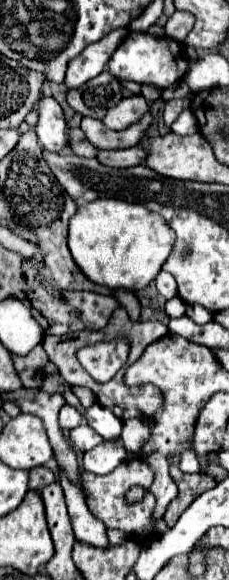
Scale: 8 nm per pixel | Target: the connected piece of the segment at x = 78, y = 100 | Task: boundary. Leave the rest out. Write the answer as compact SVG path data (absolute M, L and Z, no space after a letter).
M107 71L67 93L67 103L73 107L75 113L95 119L103 119L107 109L119 103L119 99L123 99L121 83Z

